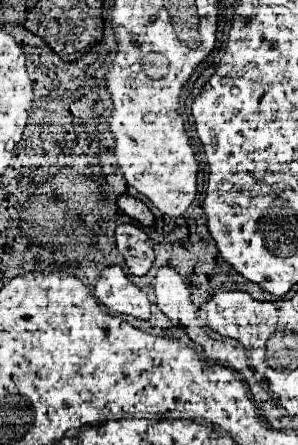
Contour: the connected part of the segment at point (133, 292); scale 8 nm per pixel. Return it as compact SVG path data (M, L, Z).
M107 266L97 284L95 296L111 310L119 314L129 314L133 318L147 320L151 316L151 304L147 296L123 274L121 266Z

